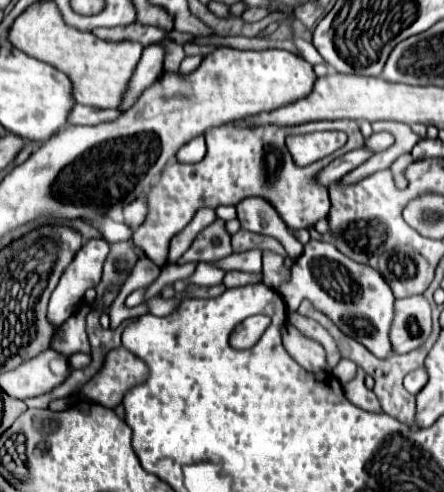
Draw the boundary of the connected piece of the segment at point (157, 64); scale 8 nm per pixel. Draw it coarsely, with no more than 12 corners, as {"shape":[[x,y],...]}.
{"shape":[[161,42],[143,50],[121,110],[129,110],[141,92],[163,74]]}

